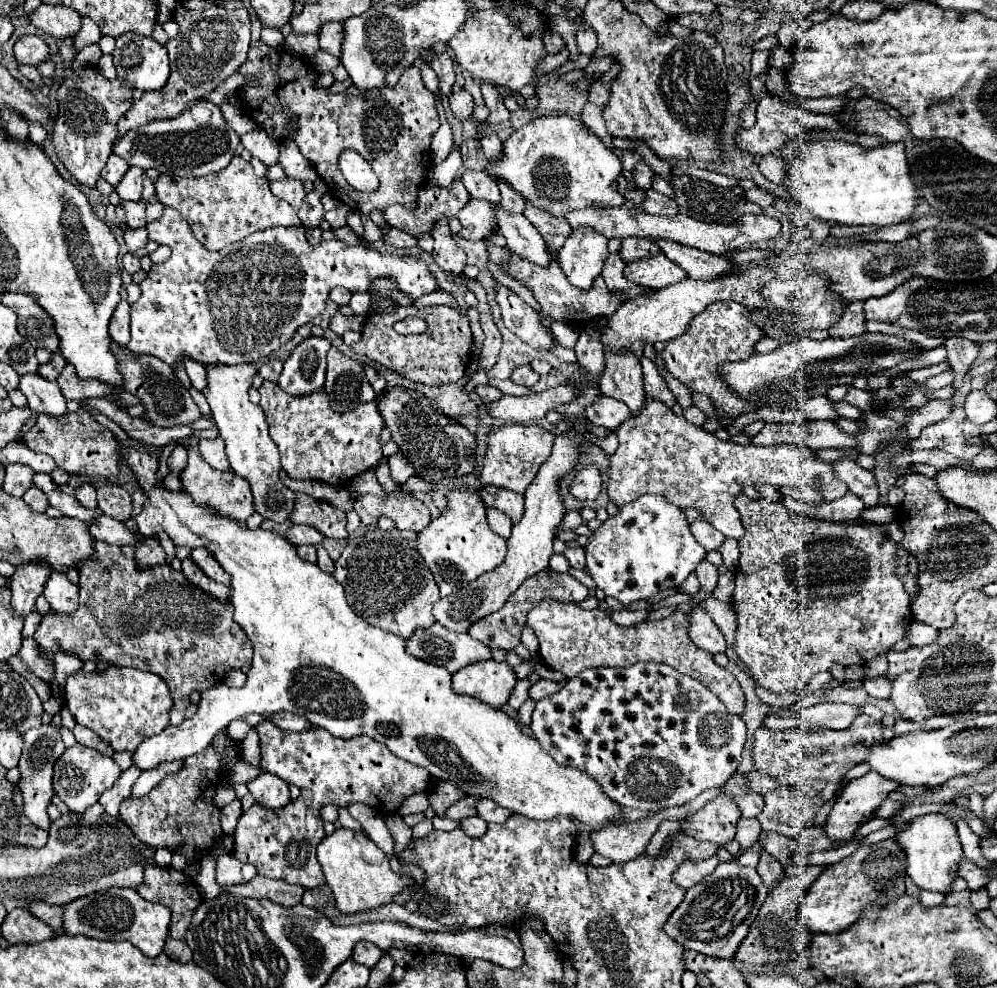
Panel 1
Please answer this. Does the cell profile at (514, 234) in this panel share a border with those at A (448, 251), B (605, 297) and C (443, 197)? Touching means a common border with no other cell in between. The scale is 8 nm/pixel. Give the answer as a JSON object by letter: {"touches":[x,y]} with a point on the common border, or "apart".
{"A":"apart","B":{"touches":[532,262]},"C":"apart"}

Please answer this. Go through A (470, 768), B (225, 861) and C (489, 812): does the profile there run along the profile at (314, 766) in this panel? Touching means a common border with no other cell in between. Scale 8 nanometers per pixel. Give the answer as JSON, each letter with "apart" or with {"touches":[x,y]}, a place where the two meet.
{"A":{"touches":[376,741]},"B":{"touches":[245,862]},"C":"apart"}

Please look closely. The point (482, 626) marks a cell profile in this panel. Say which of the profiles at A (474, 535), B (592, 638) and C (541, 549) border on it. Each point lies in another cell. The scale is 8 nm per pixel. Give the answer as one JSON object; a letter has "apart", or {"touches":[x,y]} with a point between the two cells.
{"A":"apart","B":{"touches":[552,599]},"C":{"touches":[507,599]}}

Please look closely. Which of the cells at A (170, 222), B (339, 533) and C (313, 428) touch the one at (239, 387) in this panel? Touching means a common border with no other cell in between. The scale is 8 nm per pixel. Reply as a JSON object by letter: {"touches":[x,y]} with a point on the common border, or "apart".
{"A":{"touches":[232,365]},"B":{"touches":[293,506]},"C":{"touches":[270,436]}}

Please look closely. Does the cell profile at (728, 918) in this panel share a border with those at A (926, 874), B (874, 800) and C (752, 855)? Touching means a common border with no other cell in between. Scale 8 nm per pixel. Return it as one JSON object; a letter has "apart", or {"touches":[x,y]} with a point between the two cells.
{"A":"apart","B":"apart","C":{"touches":[741,863]}}

